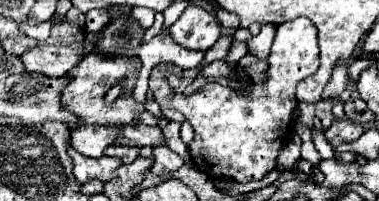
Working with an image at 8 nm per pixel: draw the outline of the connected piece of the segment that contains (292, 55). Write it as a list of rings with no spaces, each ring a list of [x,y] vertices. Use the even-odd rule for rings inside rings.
[[[296,18],[292,22],[286,22],[282,26],[278,26],[276,30],[276,38],[272,44],[272,52],[268,56],[270,68],[268,68],[268,80],[260,86],[252,86],[250,90],[244,92],[236,92],[230,90],[228,86],[220,86],[220,84],[206,84],[200,88],[200,92],[192,94],[192,96],[184,96],[184,94],[176,94],[172,96],[172,88],[166,82],[166,68],[168,64],[158,64],[152,74],[150,74],[150,90],[156,98],[156,102],[160,106],[172,106],[176,110],[180,110],[184,114],[184,120],[192,124],[196,140],[192,140],[188,144],[192,162],[198,170],[210,174],[210,178],[232,178],[234,182],[252,182],[252,180],[262,180],[270,170],[274,170],[276,166],[276,158],[280,148],[286,144],[286,128],[292,126],[292,114],[296,108],[296,96],[294,96],[294,88],[300,80],[312,76],[318,66],[318,38],[316,38],[316,30],[314,24],[306,18]]]

